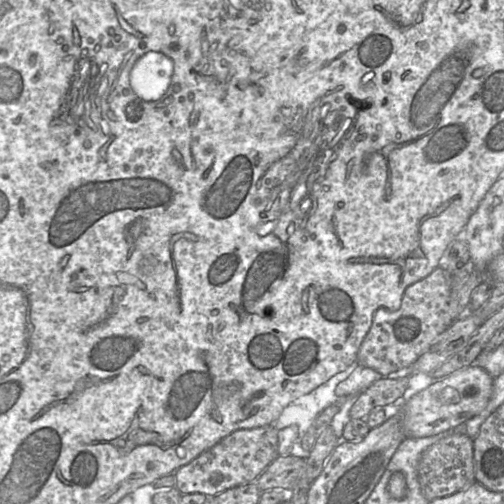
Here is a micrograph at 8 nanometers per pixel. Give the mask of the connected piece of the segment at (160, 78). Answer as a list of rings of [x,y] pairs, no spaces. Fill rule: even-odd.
[[[148,51],[134,62],[130,73],[130,85],[141,100],[155,101],[168,89],[174,65],[160,51]]]

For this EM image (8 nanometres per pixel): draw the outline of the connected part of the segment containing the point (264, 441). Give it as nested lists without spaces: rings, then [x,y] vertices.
[[[272,425],[239,429],[178,468],[174,472],[175,487],[181,494],[202,493],[211,497],[230,488],[254,482],[278,456],[278,430]]]

